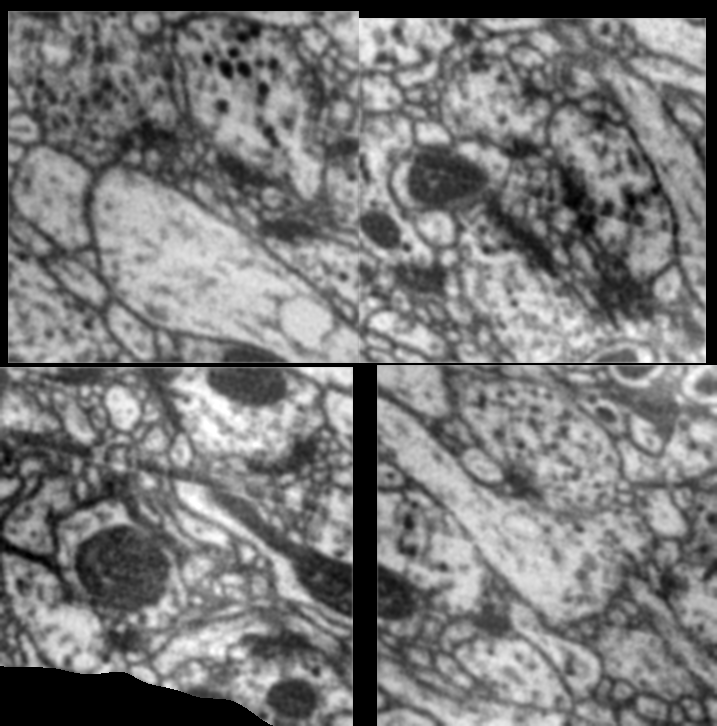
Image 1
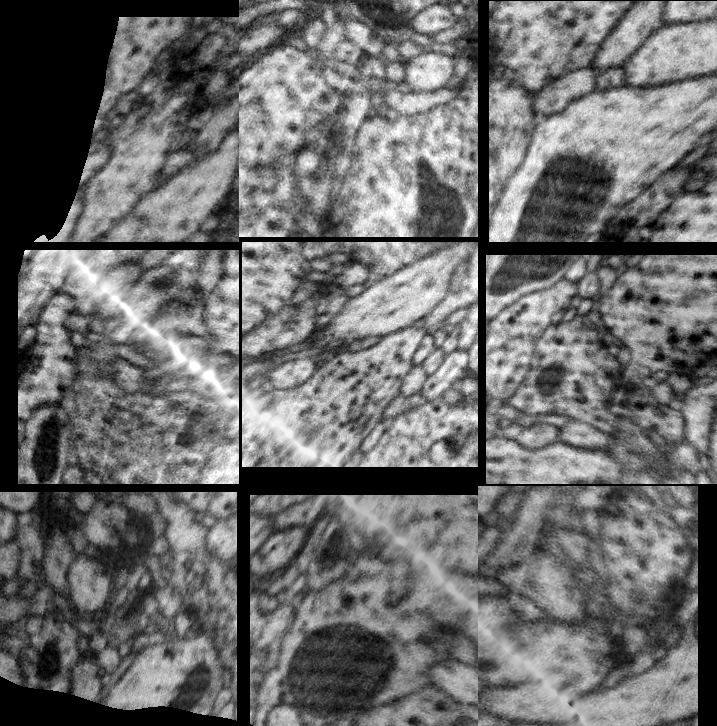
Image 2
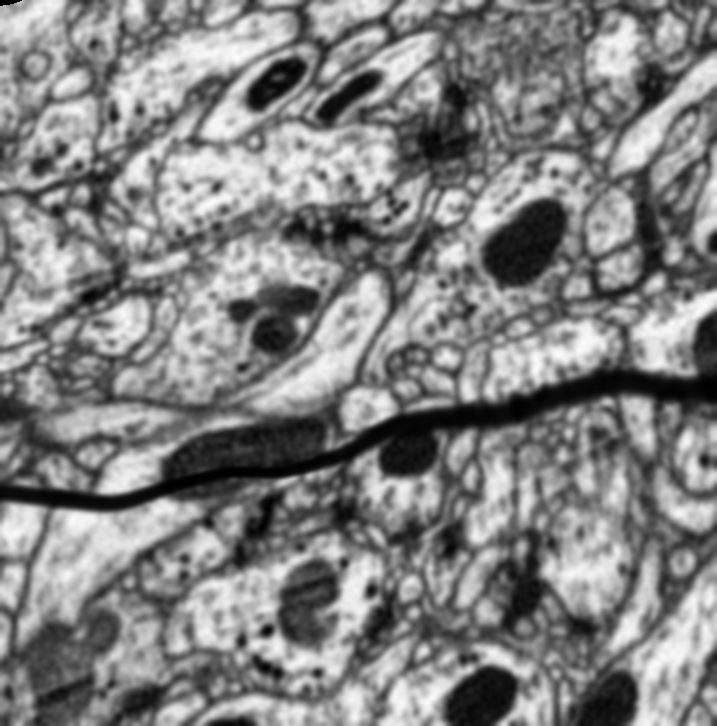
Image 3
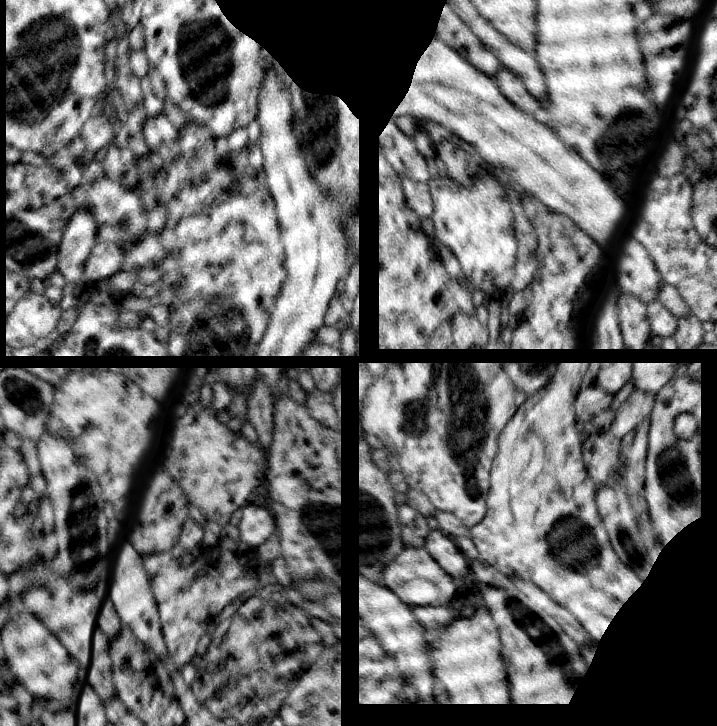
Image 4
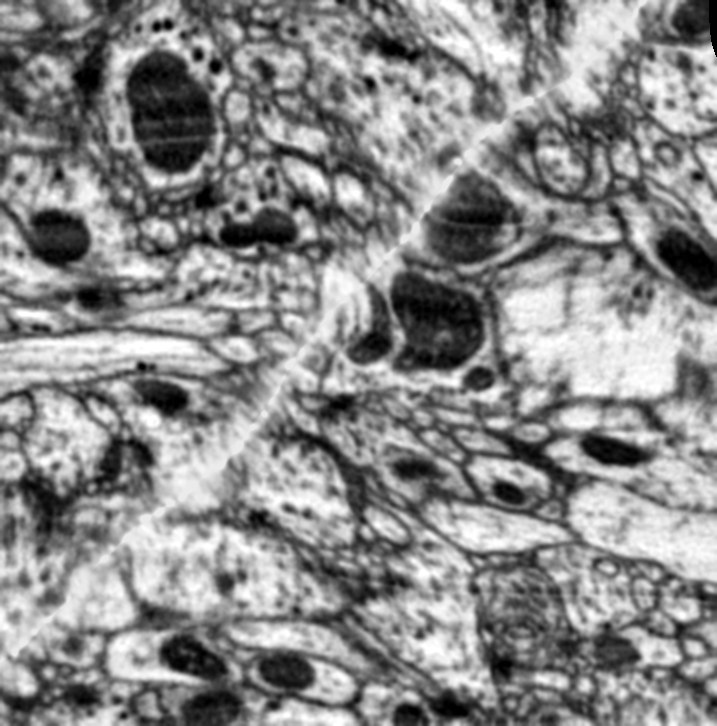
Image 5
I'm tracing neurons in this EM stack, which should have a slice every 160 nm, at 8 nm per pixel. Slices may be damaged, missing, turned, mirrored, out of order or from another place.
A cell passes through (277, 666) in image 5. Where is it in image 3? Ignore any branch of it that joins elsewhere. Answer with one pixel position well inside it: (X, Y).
(355, 47)

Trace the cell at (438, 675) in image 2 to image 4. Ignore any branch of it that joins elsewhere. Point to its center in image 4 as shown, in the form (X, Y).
(634, 408)

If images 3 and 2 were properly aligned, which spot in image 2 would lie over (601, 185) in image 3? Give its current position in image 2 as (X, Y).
(220, 511)

